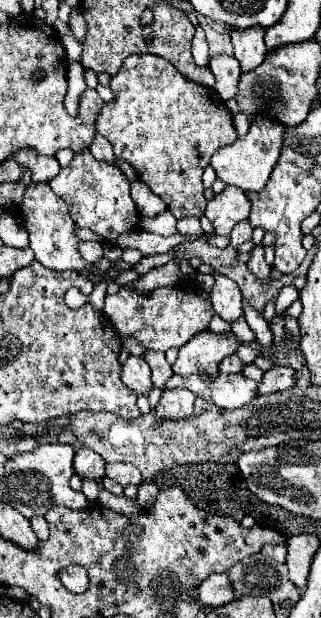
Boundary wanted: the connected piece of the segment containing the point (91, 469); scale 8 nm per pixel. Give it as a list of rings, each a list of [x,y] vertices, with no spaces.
[[[78,446],[74,458],[76,458],[74,460],[76,474],[80,474],[82,478],[104,478],[106,462],[94,450],[88,450],[86,446]]]

